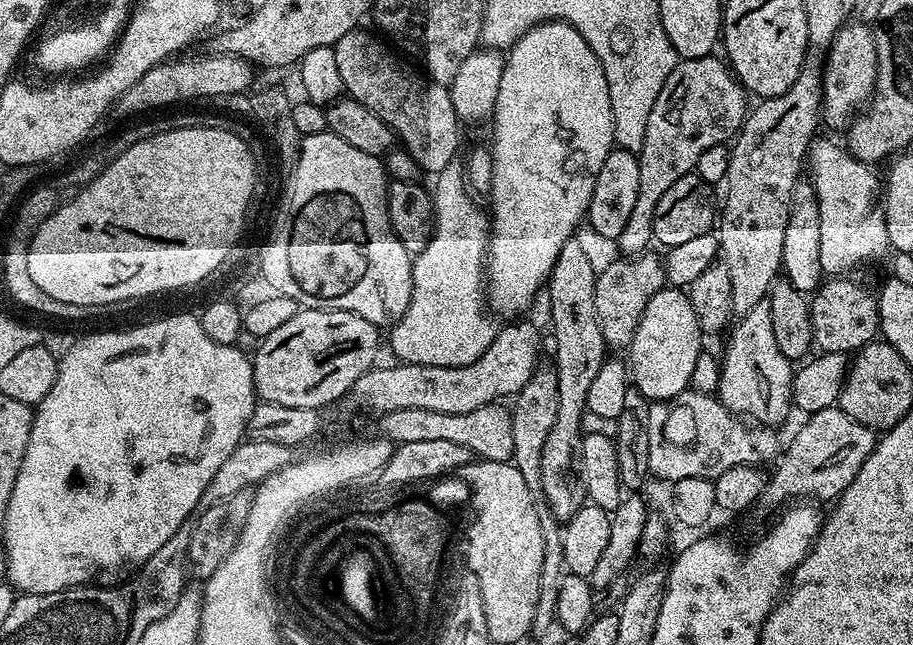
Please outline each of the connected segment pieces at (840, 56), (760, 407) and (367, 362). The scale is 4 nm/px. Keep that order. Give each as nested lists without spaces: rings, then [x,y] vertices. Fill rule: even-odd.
[[[858,20],[845,24],[840,28],[825,57],[824,101],[821,104],[823,123],[832,128],[843,129],[858,110],[856,108],[869,101],[875,91],[876,78],[877,47],[874,46],[872,28]]]
[[[767,299],[758,302],[749,312],[739,317],[731,329],[732,337],[728,340],[728,349],[722,355],[720,365],[720,384],[718,399],[741,418],[747,418],[760,426],[780,426],[788,416],[788,411],[793,411],[792,402],[792,374],[793,365],[778,350],[778,341],[774,339],[774,325],[770,323],[770,306]]]
[[[300,308],[294,314],[294,318],[290,318],[290,322],[285,322],[284,325],[278,326],[278,330],[273,330],[272,333],[266,334],[257,343],[260,345],[256,348],[256,356],[254,352],[251,357],[257,397],[266,404],[294,406],[295,408],[319,408],[321,410],[327,409],[327,404],[332,404],[335,400],[336,403],[343,401],[345,394],[354,386],[354,382],[358,382],[358,378],[365,376],[377,363],[376,351],[380,348],[380,332],[381,329],[377,325],[366,322],[366,318],[362,318],[358,314],[350,314],[346,310],[334,310],[332,312],[328,308]]]

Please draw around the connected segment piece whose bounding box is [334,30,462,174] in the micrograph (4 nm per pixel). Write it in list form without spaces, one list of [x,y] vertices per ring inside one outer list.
[[[357,30],[347,32],[335,44],[338,74],[342,74],[344,92],[351,99],[362,102],[362,106],[366,106],[366,110],[378,114],[378,118],[382,118],[382,122],[386,122],[386,126],[392,129],[395,139],[411,154],[414,162],[418,162],[421,170],[425,173],[429,172],[429,174],[441,172],[443,168],[450,166],[452,160],[457,159],[456,151],[460,148],[460,129],[462,129],[462,123],[455,114],[454,103],[451,102],[449,89],[445,85],[435,84],[419,71],[411,72],[403,64],[405,61],[379,35],[376,36],[371,36],[370,33],[363,32],[363,30]]]

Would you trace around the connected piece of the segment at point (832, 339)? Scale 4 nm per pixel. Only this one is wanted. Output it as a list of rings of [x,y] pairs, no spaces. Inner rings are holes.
[[[828,278],[811,293],[810,318],[812,338],[820,352],[846,352],[855,354],[871,340],[877,339],[880,330],[880,315],[876,296],[868,293],[860,284],[848,280],[852,278]]]

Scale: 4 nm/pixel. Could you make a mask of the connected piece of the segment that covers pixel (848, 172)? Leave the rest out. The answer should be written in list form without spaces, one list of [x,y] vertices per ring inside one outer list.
[[[813,139],[808,147],[806,164],[809,169],[812,167],[810,183],[818,198],[818,214],[822,217],[822,266],[828,274],[848,274],[863,260],[880,260],[889,255],[888,217],[882,203],[882,184],[872,173],[875,172],[873,165],[851,156],[843,143],[820,139]]]

